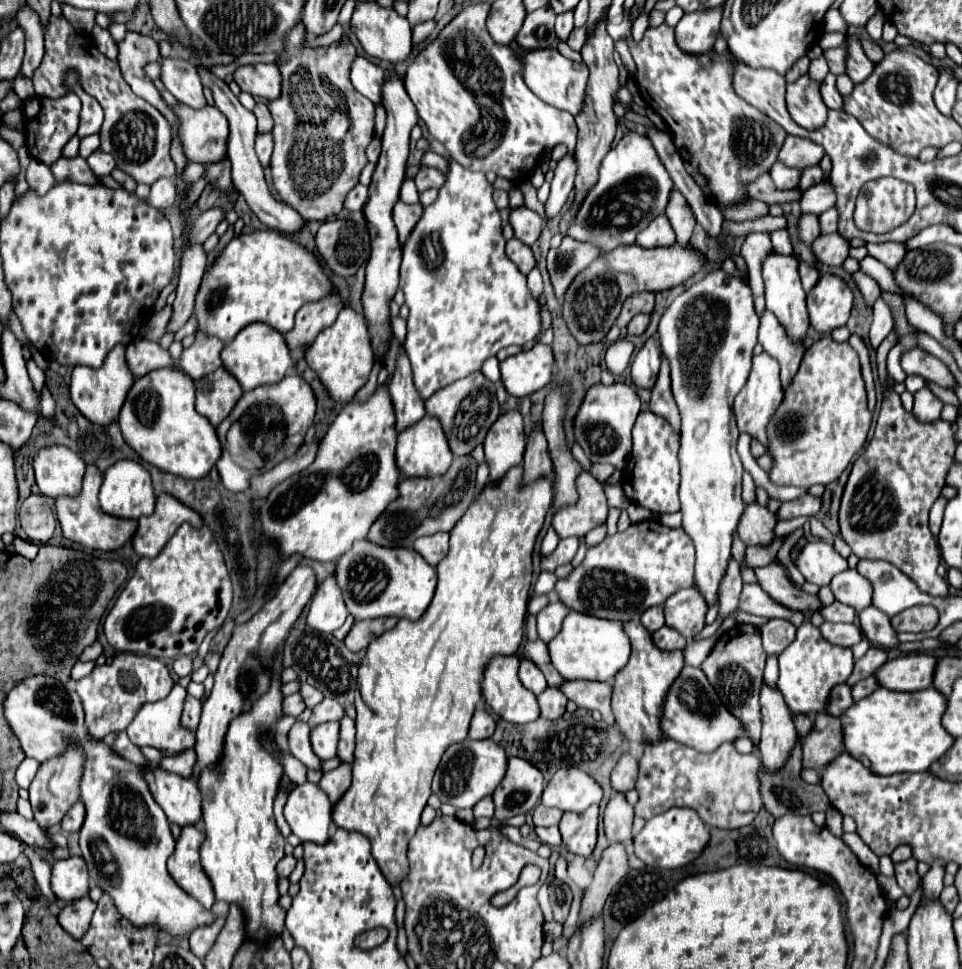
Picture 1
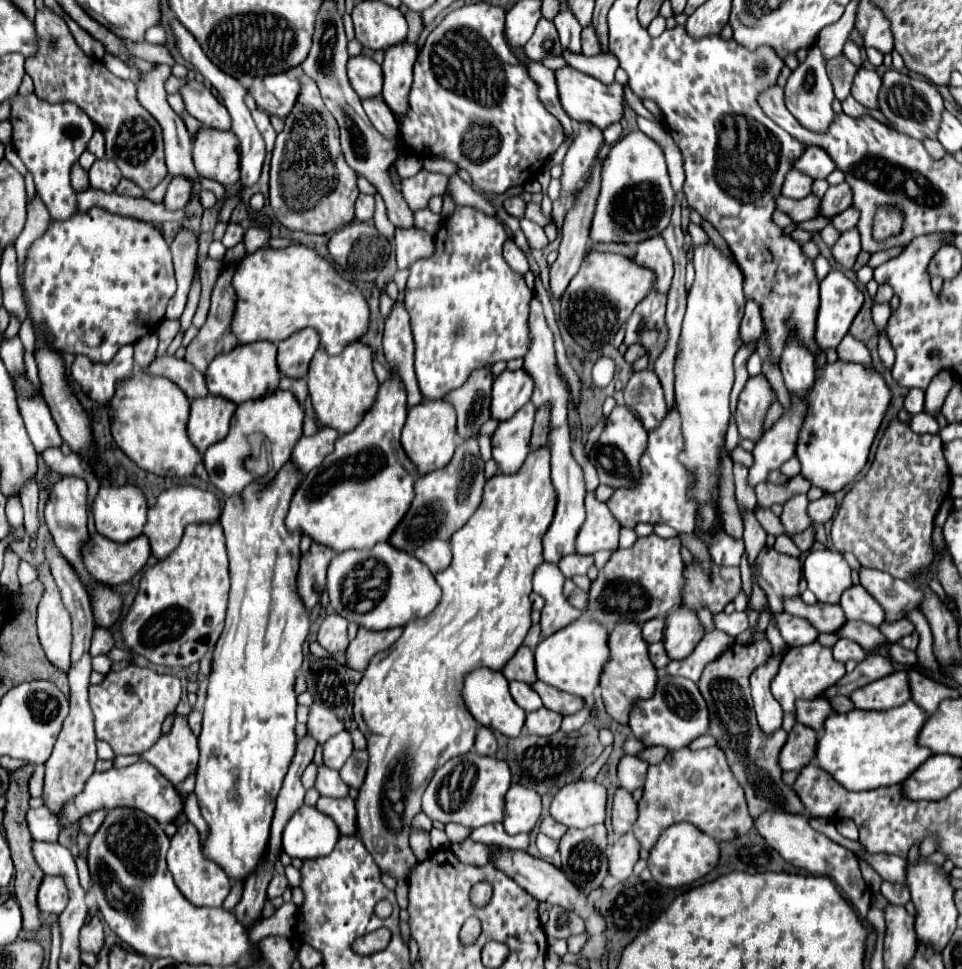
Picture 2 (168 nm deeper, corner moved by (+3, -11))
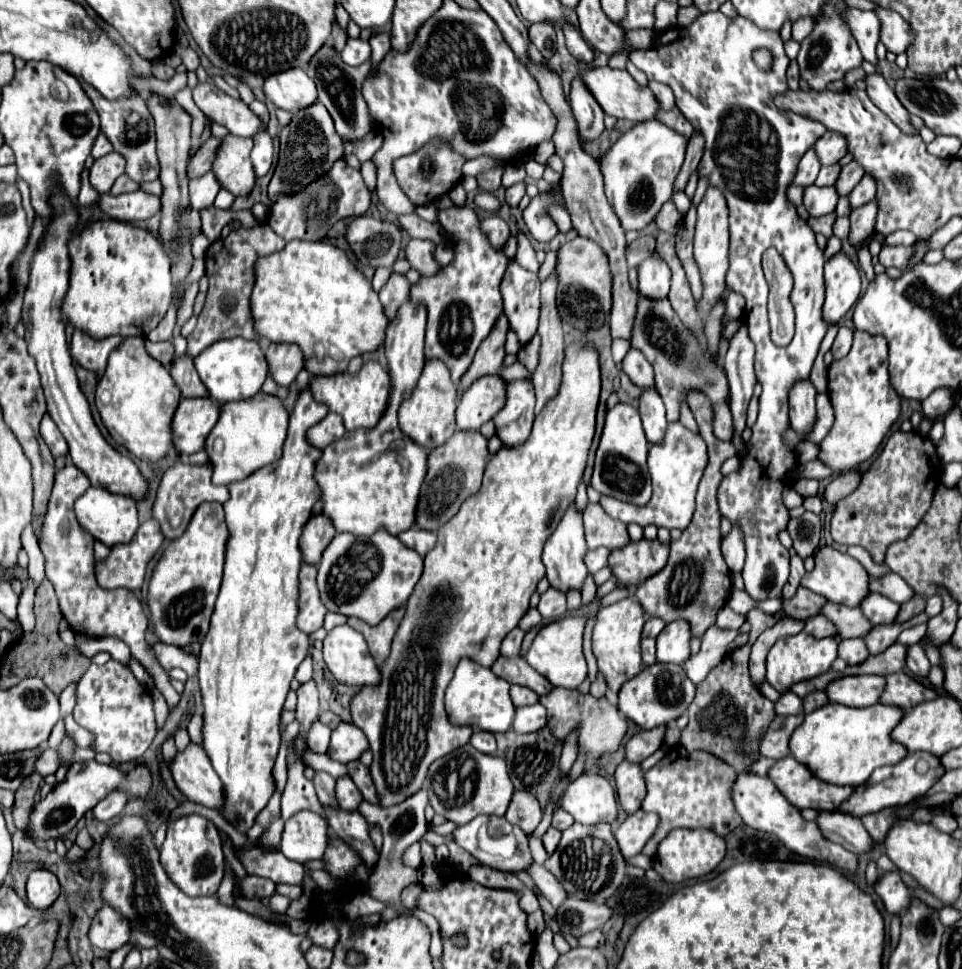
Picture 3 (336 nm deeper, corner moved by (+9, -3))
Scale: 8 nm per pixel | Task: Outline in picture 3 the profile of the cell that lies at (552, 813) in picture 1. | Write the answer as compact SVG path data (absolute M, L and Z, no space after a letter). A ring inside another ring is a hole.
M559 809L555 815L553 815L553 821L551 821L551 825L555 827L555 829L559 829L559 831L565 831L567 827L571 827L575 823L575 819L567 813L567 811L563 811L563 809Z

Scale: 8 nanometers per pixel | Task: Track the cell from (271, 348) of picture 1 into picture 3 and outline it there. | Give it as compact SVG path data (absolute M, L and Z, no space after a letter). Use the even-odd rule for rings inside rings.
M241 337L225 339L225 341L217 341L217 343L209 345L201 355L197 355L193 359L193 363L195 363L195 369L201 377L201 381L209 389L209 397L219 403L241 401L241 399L249 399L253 395L257 395L269 373L267 361L265 361L265 355L263 355L259 343L251 341L251 339L241 339Z

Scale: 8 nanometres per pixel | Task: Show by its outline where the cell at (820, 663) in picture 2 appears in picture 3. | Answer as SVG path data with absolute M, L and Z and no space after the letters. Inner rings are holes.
M805 631L797 633L797 635L787 635L787 637L781 637L775 643L775 647L769 651L767 679L779 693L785 693L797 681L813 679L817 675L827 673L835 659L837 659L837 639L833 639L833 637L817 639Z

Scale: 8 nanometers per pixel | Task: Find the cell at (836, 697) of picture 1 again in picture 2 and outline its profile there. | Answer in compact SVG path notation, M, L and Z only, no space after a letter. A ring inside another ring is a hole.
M819 697L815 701L803 701L799 703L795 715L797 715L797 721L803 723L803 725L809 725L811 729L815 729L817 733L823 731L823 725L825 725L825 719L835 713L833 707L831 707L831 701L827 697Z

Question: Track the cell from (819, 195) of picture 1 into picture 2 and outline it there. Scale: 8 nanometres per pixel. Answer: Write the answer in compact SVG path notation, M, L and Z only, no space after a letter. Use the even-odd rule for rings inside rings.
M847 183L829 187L821 199L819 217L833 217L839 211L845 211L849 205L851 205L851 189L847 189Z

